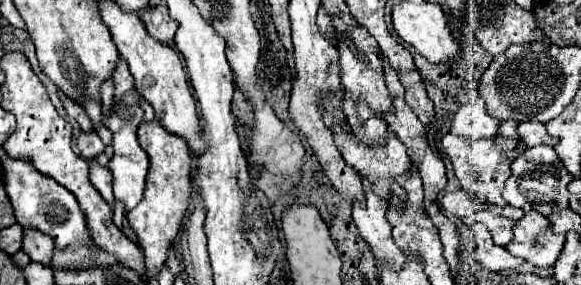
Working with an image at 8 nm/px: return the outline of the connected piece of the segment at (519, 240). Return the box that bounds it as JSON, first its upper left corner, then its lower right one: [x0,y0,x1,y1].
[507,211,565,269]

